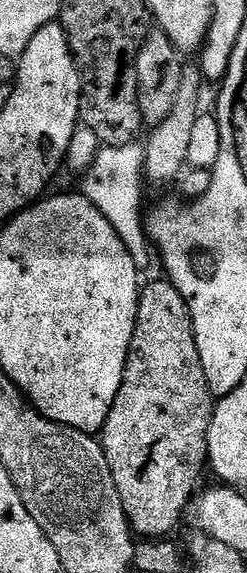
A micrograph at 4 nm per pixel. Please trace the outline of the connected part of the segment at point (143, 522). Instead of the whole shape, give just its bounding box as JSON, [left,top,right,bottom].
[99,280,215,539]

